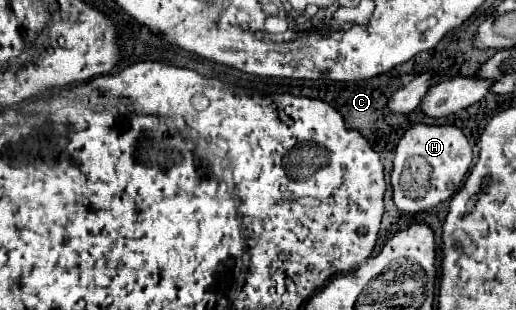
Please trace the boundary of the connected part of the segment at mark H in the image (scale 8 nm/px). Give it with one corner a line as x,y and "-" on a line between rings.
413,124
395,148
391,188
393,202
405,214
419,214
453,198
473,164
473,148
453,124

